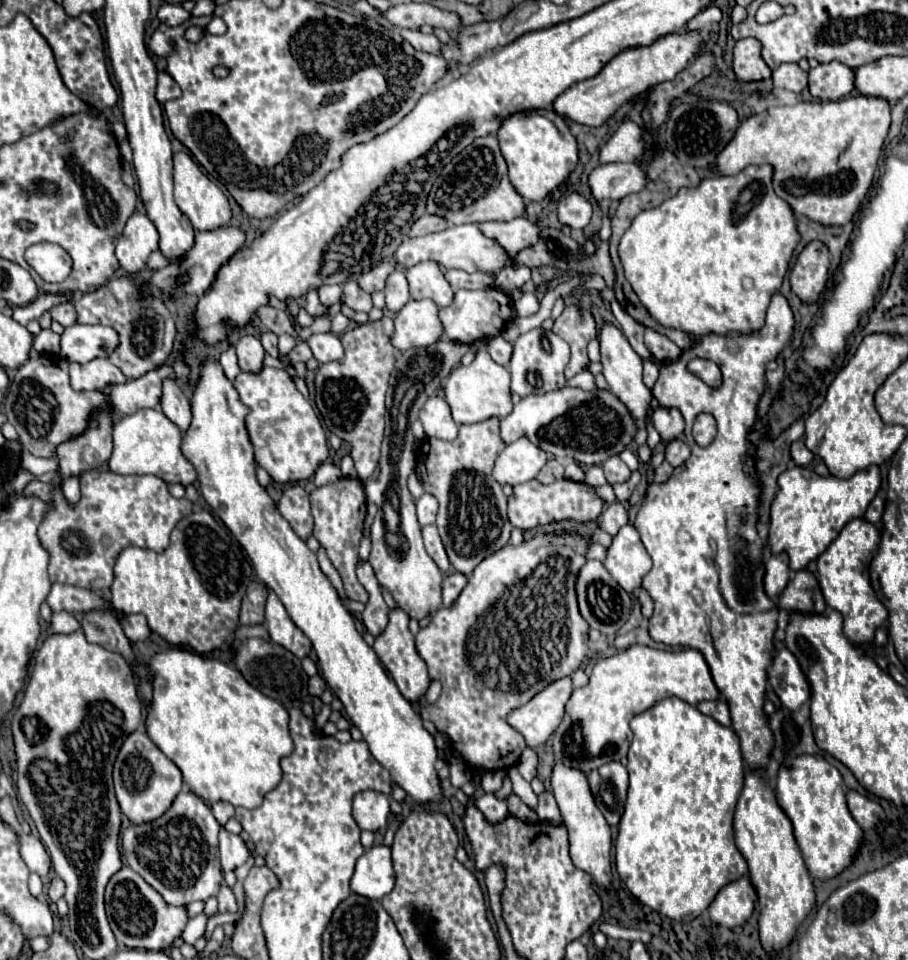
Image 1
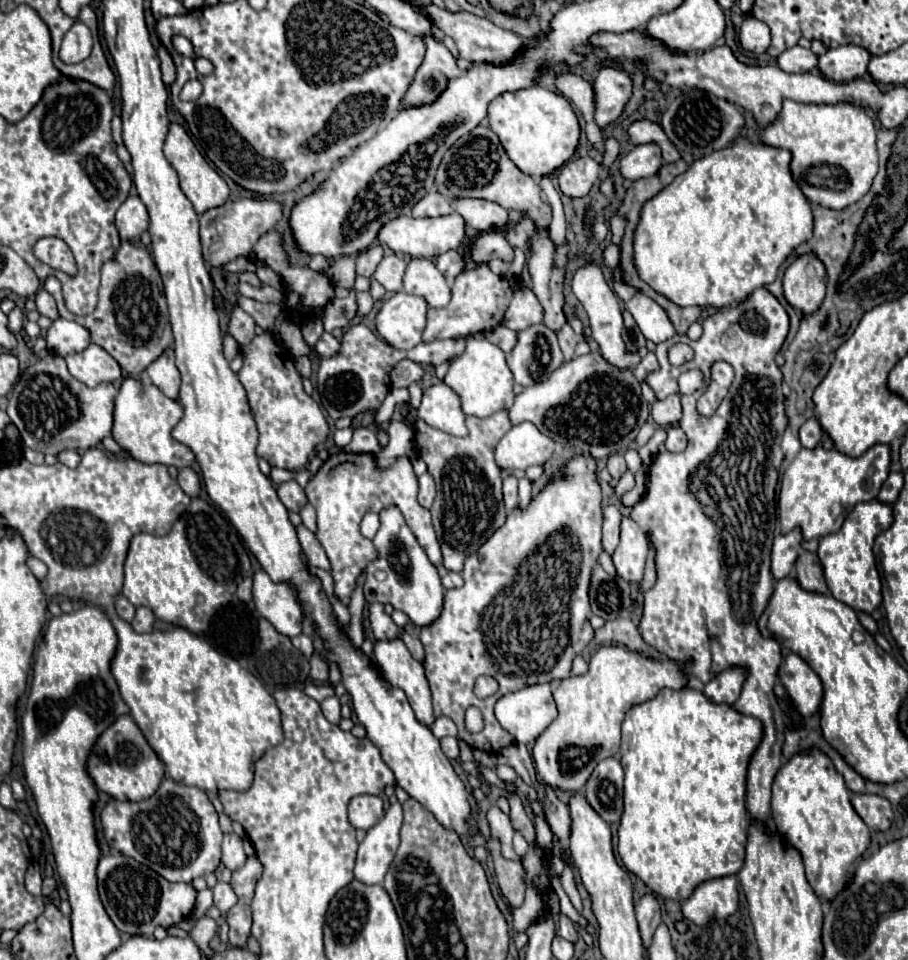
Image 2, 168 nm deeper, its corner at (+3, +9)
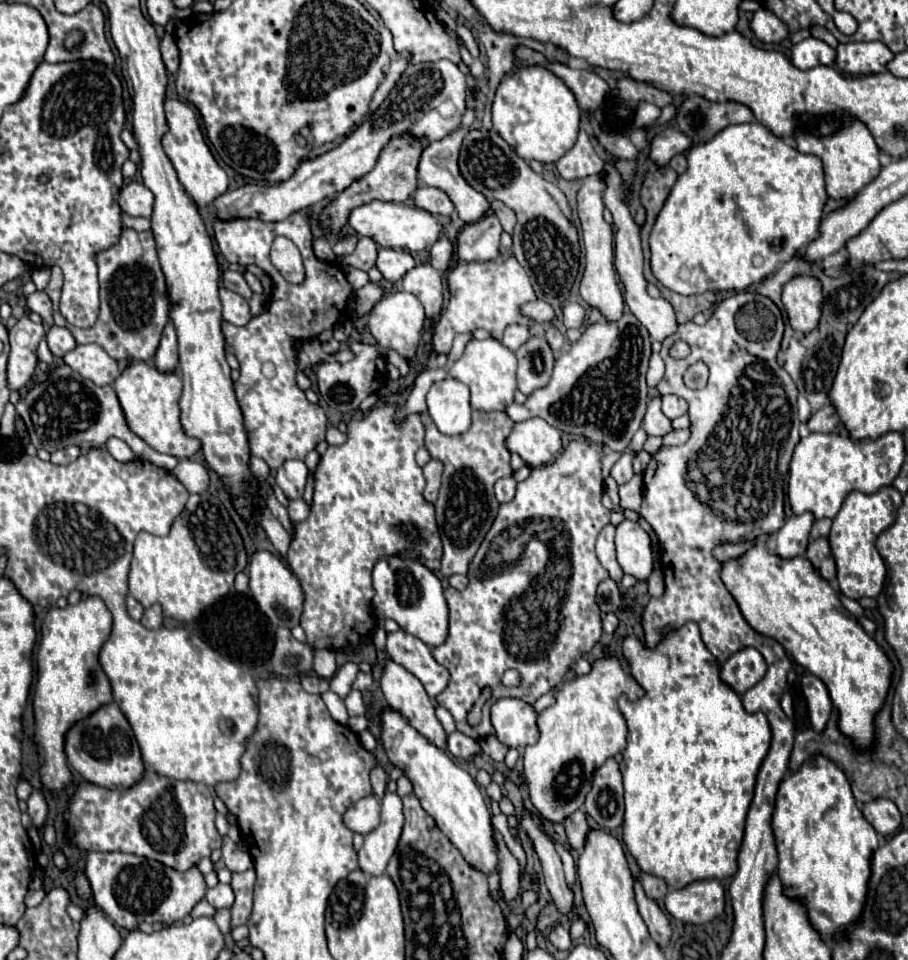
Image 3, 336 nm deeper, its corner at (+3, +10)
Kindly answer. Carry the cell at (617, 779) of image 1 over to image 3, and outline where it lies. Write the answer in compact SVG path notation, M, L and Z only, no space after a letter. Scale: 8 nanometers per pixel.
M606 759L594 773L592 789L586 795L586 813L602 829L616 829L624 819L622 773L614 759Z

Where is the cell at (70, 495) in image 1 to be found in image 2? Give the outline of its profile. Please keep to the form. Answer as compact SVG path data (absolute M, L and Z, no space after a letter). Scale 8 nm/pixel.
M62 450L62 452L58 454L58 460L60 460L62 464L66 464L68 468L76 468L78 462L80 462L80 454L78 454L76 450Z

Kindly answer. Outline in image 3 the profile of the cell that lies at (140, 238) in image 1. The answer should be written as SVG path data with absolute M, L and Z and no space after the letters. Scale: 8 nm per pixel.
M128 183L120 189L120 209L130 217L150 217L154 195L142 183Z

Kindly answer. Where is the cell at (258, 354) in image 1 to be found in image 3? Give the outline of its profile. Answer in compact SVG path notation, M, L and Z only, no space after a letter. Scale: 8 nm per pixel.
M220 289L220 301L222 301L222 317L224 321L232 323L232 325L238 325L238 327L244 327L252 315L250 315L250 307L248 303L236 295L234 291L228 291L228 289Z

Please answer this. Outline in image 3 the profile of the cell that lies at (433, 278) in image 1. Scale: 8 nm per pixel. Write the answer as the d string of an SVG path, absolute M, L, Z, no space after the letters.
M422 263L410 269L402 279L402 287L404 291L414 293L420 299L420 303L426 309L426 317L432 317L442 309L444 301L442 275L430 263Z

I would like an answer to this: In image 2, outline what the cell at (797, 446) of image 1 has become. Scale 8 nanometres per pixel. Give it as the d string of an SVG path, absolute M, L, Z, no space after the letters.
M818 418L806 420L802 424L802 428L800 428L800 442L802 442L802 446L804 448L814 448L814 446L818 446L820 438L822 438L822 426L820 426Z

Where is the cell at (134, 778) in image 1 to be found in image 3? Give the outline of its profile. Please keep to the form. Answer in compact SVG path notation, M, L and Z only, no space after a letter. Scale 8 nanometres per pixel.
M108 703L88 719L76 723L66 737L66 757L74 771L78 771L86 781L108 787L108 789L128 789L142 779L146 769L142 761L142 751L134 737L134 731L116 703Z

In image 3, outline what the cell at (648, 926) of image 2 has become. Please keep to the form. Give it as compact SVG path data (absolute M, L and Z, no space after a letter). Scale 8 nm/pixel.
M642 873L640 883L642 883L642 887L644 887L646 897L652 899L652 901L664 899L664 895L666 895L666 891L668 891L668 885L666 885L662 879L654 877L654 875L646 875L646 873Z

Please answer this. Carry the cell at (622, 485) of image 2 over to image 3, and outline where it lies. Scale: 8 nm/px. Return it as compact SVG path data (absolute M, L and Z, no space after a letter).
M634 475L628 483L620 487L620 505L622 509L640 511L640 501L642 501L642 477Z

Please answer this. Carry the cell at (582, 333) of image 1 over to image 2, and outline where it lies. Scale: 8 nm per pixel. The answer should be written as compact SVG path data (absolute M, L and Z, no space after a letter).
M568 322L564 324L564 328L562 328L556 336L558 336L560 348L562 348L564 360L572 360L572 358L574 358L574 348L576 348L576 344L582 340L582 336L578 336L578 334L570 328L570 324L568 324Z

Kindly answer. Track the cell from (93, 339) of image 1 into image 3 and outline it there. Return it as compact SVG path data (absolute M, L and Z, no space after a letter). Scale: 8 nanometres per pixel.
M58 325L50 327L50 331L46 333L46 341L54 357L64 357L68 351L72 351L78 345L74 335L66 327L58 327Z

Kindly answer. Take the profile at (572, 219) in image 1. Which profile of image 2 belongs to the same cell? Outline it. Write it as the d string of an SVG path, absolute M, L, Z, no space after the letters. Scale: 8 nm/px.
M582 156L578 160L566 162L560 168L560 176L558 176L560 190L570 198L586 196L590 192L592 184L598 180L600 170L602 170L602 166L598 162L594 162L590 156Z

